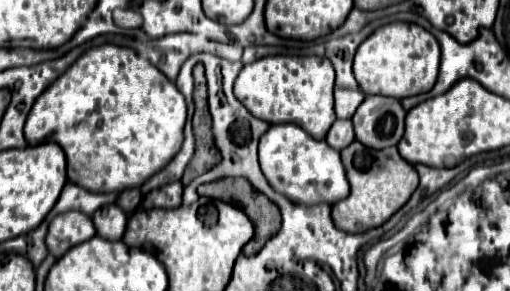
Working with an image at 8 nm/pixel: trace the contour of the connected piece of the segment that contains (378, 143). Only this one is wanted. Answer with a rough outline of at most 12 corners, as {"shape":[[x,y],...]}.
{"shape":[[366,96],[352,116],[356,140],[396,146],[404,116],[396,98]]}

